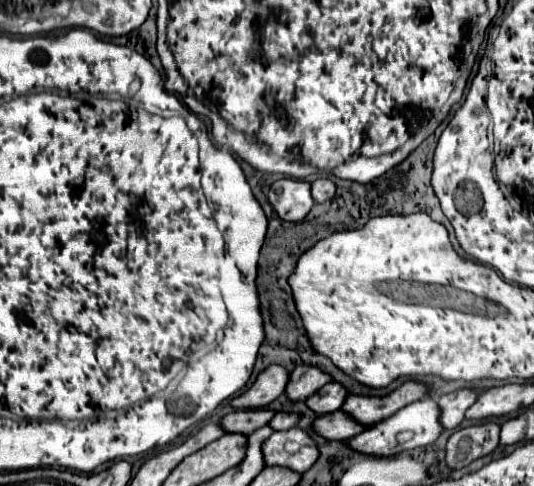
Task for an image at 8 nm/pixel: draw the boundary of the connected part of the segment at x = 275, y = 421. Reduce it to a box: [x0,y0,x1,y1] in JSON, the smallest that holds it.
[272,412,300,430]

